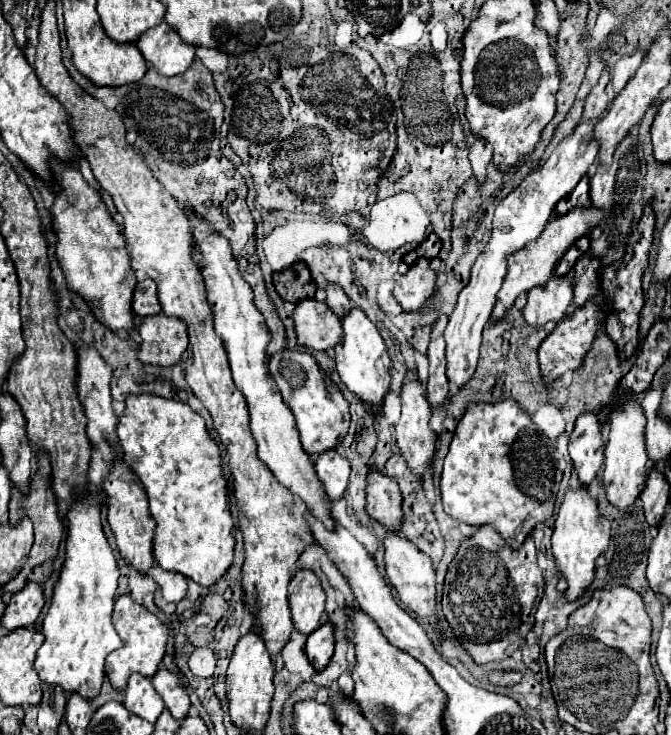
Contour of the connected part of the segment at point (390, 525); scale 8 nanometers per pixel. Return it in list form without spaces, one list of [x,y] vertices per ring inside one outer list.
[[[375,469],[369,471],[367,485],[367,513],[381,523],[389,533],[397,533],[403,523],[401,511],[401,491],[397,481],[379,473]]]

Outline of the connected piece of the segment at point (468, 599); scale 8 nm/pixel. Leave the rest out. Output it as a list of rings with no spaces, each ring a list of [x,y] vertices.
[[[479,527],[473,537],[461,543],[455,559],[449,565],[441,607],[443,613],[465,651],[475,659],[475,663],[485,665],[493,661],[507,659],[515,649],[525,643],[525,635],[533,629],[533,609],[543,595],[543,575],[537,565],[537,551],[533,539],[527,539],[519,551],[505,547],[505,541],[493,527]]]

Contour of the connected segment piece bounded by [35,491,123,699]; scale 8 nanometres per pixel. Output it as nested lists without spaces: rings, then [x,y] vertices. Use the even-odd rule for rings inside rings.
[[[91,491],[71,505],[67,519],[69,537],[65,565],[43,621],[45,643],[37,651],[35,671],[49,691],[61,687],[65,693],[93,699],[105,681],[105,657],[123,647],[111,623],[119,569],[101,527],[101,505]]]

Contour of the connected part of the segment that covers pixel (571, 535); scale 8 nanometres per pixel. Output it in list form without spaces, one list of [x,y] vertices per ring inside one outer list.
[[[569,489],[563,505],[557,513],[555,529],[553,529],[553,557],[555,557],[555,567],[557,573],[565,579],[565,601],[577,601],[585,589],[591,585],[593,575],[595,575],[595,559],[607,549],[609,545],[609,521],[599,515],[597,511],[597,501],[585,493],[585,489]]]

